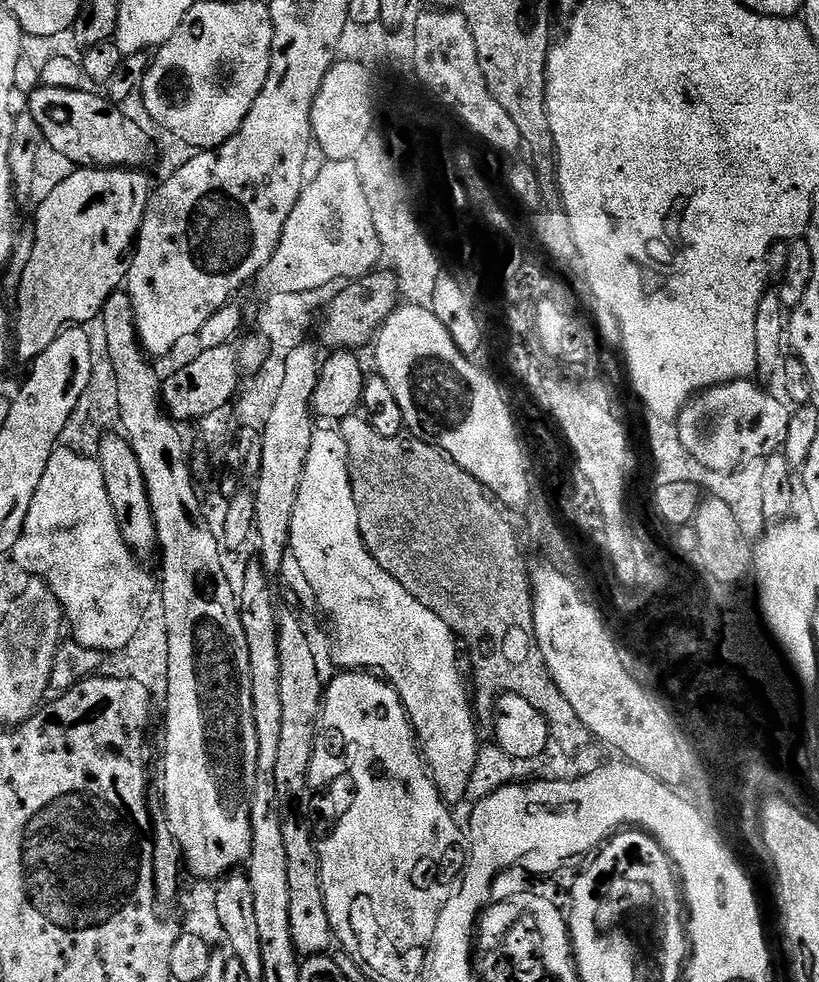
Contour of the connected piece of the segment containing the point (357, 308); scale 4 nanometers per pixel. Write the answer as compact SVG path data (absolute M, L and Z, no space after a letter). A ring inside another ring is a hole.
M369 274L355 282L325 305L320 322L320 340L328 350L359 350L373 343L380 327L387 322L390 314L398 307L397 280L392 274L376 276Z

